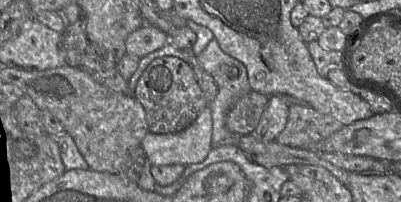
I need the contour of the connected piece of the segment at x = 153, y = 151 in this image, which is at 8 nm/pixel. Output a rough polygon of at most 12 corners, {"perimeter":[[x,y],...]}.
{"perimeter":[[206,106],[186,129],[150,131],[150,165],[202,162],[212,149]]}

